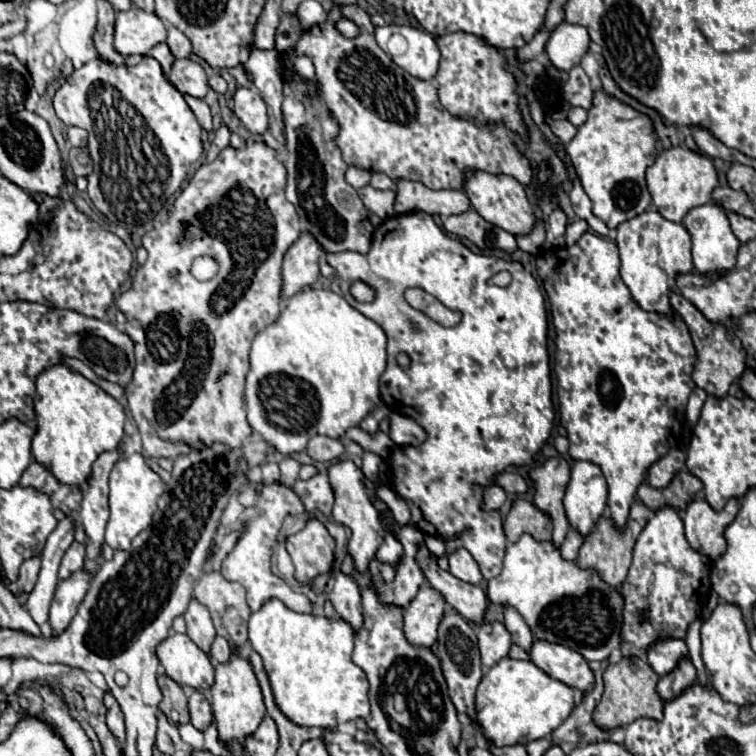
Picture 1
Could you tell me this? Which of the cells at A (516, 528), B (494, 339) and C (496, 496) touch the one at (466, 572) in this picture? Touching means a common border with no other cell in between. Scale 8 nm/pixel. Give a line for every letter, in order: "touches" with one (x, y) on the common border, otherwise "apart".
A: apart
B: touches (472, 558)
C: apart

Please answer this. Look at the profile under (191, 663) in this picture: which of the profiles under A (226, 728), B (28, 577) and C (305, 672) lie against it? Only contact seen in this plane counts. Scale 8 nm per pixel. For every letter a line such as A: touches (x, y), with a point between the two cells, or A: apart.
A: touches (213, 675)
B: apart
C: apart

